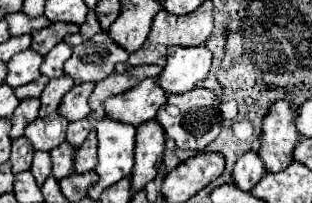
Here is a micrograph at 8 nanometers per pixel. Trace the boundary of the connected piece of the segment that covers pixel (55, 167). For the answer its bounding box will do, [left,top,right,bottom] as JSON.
[50,143,74,181]

